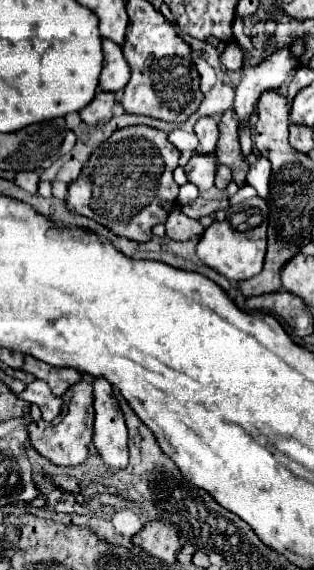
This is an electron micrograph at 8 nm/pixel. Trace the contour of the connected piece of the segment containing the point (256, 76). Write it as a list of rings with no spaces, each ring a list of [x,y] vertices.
[[[290,43],[280,47],[278,51],[270,53],[260,65],[244,65],[244,75],[242,81],[236,87],[236,101],[234,101],[234,111],[240,119],[240,135],[244,131],[244,125],[248,123],[250,115],[256,109],[256,101],[262,91],[270,87],[280,87],[284,83],[284,77],[298,67],[298,59],[290,57],[288,51]]]

